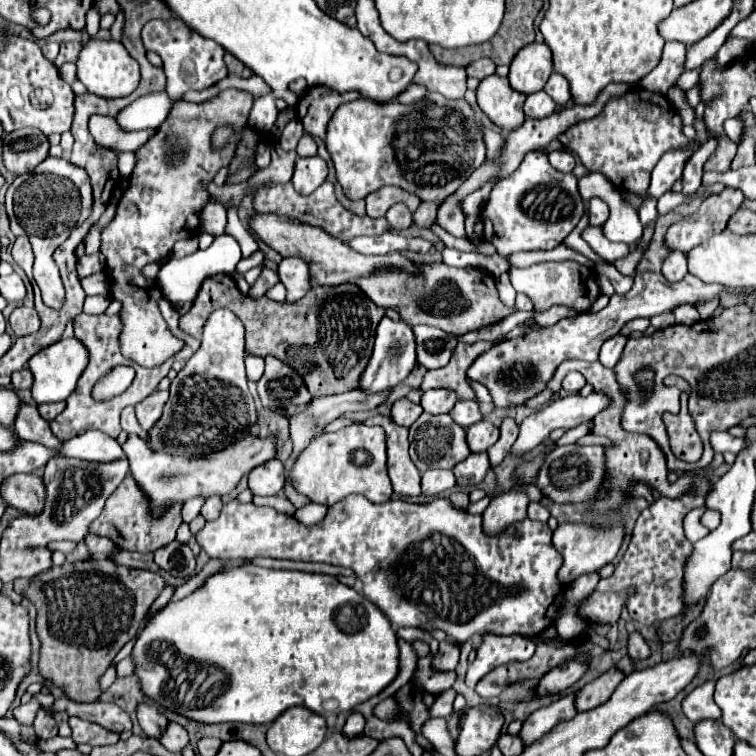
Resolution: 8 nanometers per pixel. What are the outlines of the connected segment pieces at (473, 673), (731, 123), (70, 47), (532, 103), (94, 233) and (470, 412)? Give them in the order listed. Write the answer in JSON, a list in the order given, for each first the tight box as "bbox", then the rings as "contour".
[{"bbox":[465,633,535,688],"contour":[[[485,633],[481,645],[477,647],[477,657],[467,669],[465,683],[470,688],[495,667],[505,665],[509,661],[527,661],[535,653],[535,643],[525,635],[493,635]]]},{"bbox":[723,117,743,143],"contour":[[[739,117],[727,119],[727,121],[723,123],[723,129],[725,129],[725,133],[727,133],[727,137],[729,137],[731,141],[735,141],[735,143],[741,141],[741,137],[743,137],[743,125],[741,125],[741,119],[739,119]]]},{"bbox":[55,41,83,67],"contour":[[[77,41],[61,43],[61,51],[59,51],[57,59],[55,59],[55,65],[57,65],[57,67],[61,67],[61,65],[63,65],[63,63],[67,63],[67,61],[73,61],[73,63],[75,63],[75,61],[79,59],[81,49],[83,49],[83,45],[81,45],[81,43],[77,43]]]},{"bbox":[525,91,557,119],"contour":[[[537,91],[537,93],[529,95],[525,101],[525,115],[531,119],[549,117],[551,113],[555,113],[555,109],[557,109],[555,101],[545,91]]]},{"bbox":[85,229,101,255],"contour":[[[91,229],[89,235],[85,237],[85,255],[93,255],[93,253],[97,253],[99,247],[101,247],[99,231],[97,231],[97,229]]]},{"bbox":[449,401,483,429],"contour":[[[457,401],[449,415],[451,415],[451,419],[453,419],[455,423],[459,423],[463,429],[467,429],[467,427],[471,427],[473,423],[477,423],[477,421],[483,419],[477,401]]]}]

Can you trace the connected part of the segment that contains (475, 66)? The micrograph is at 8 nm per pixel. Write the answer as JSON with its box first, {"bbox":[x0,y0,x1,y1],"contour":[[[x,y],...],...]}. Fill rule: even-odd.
{"bbox":[467,59,495,79],"contour":[[[479,59],[467,67],[467,75],[477,77],[477,79],[485,79],[493,73],[495,73],[495,63],[491,59]]]}

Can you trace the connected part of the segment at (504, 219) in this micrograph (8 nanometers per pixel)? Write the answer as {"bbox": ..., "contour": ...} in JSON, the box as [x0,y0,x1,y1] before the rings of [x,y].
{"bbox":[481,151,585,257],"contour":[[[531,151],[525,155],[521,165],[509,177],[501,179],[493,187],[485,203],[485,209],[481,213],[481,219],[485,225],[483,239],[493,243],[497,253],[503,257],[509,257],[511,253],[523,251],[523,249],[553,249],[571,233],[571,229],[579,223],[583,213],[585,213],[585,201],[577,191],[577,177],[573,173],[555,171],[543,151]]]}

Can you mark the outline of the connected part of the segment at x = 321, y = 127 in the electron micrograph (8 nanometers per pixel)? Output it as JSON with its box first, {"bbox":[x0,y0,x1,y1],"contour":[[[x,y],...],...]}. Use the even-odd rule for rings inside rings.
{"bbox":[297,87,359,139],"contour":[[[311,87],[307,91],[307,95],[301,97],[297,103],[297,117],[301,119],[307,133],[319,135],[323,139],[327,121],[331,119],[335,109],[341,103],[353,101],[357,97],[359,97],[357,91],[337,93],[337,91],[331,91],[327,87]]]}

